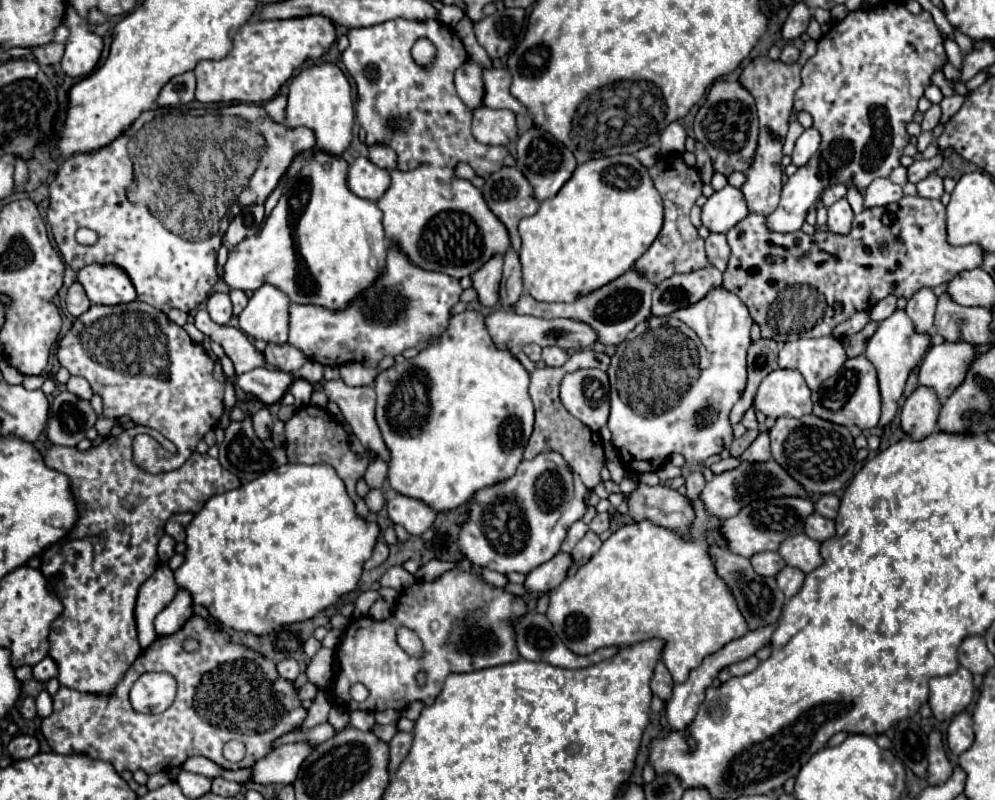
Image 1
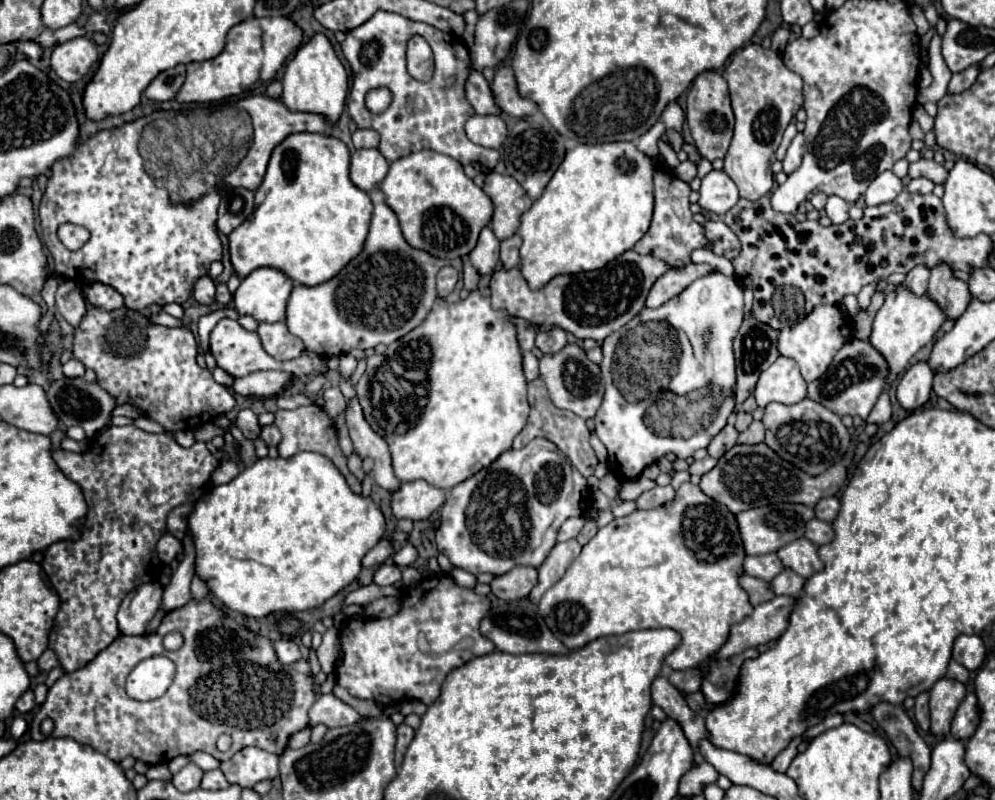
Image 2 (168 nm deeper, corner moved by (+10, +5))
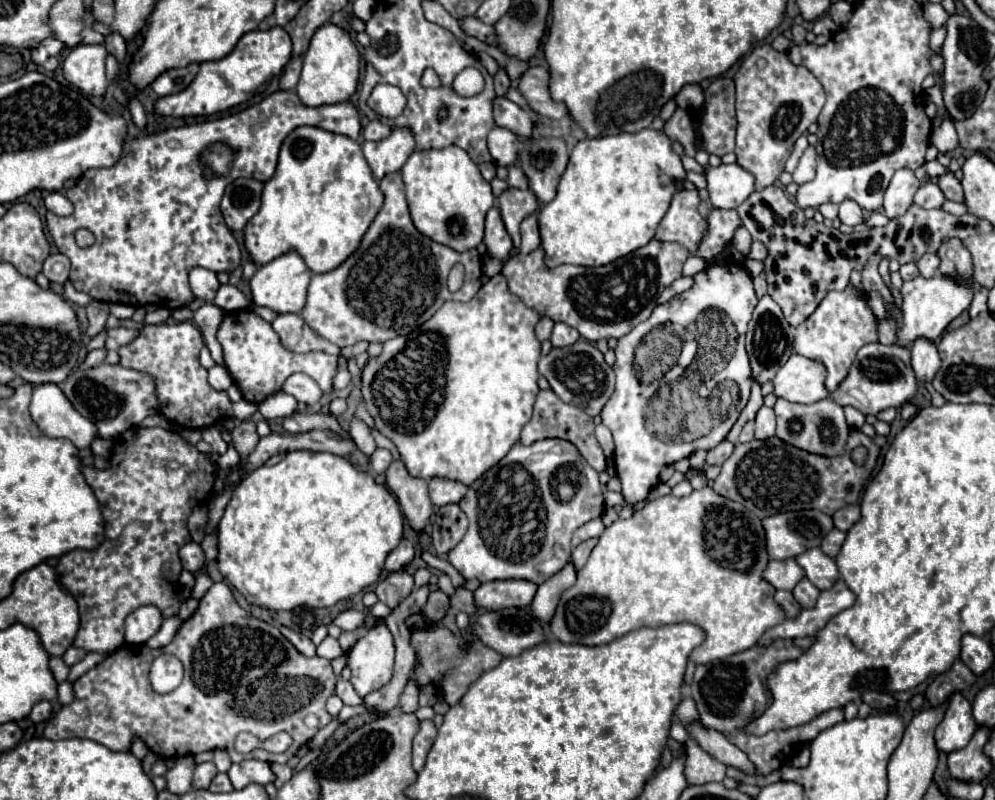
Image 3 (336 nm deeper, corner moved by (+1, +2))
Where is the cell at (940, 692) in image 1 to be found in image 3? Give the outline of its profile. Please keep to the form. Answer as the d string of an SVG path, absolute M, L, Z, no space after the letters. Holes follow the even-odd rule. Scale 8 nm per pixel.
M955 692L949 700L949 708L943 722L935 730L935 746L945 754L961 750L969 744L975 730L977 724L971 714L971 704L965 696Z

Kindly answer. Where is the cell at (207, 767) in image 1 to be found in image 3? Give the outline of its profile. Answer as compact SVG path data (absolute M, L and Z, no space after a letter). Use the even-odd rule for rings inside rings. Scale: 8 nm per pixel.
M215 750L215 766L217 766L217 770L219 772L227 772L229 768L231 768L231 758L229 758L229 754L225 752L225 750Z

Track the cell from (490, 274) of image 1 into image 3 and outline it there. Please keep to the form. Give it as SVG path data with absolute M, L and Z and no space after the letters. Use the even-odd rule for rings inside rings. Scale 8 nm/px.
M493 206L485 218L485 244L487 244L489 256L499 258L499 260L507 260L509 252L513 248L511 236L507 234L507 230L503 226L501 212L497 206Z

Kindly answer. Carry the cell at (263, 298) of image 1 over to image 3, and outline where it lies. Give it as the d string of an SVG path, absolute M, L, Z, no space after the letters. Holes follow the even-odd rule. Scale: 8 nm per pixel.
M289 250L287 254L259 266L259 270L255 272L255 276L251 278L251 296L253 296L253 304L255 306L267 306L279 314L299 314L301 308L305 306L307 300L307 288L309 288L309 280L311 280L311 270L307 268L305 260L301 258L299 252Z

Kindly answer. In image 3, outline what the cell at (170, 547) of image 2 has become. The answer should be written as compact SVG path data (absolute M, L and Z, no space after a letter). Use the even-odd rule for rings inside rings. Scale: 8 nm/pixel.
M189 542L187 546L183 546L183 550L179 550L179 556L181 556L181 562L183 562L183 568L189 570L189 572L199 572L205 564L205 554L201 550L199 544L195 542Z

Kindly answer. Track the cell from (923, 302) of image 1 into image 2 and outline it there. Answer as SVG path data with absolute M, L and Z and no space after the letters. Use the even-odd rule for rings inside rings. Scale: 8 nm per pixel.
M914 267L904 279L904 287L910 289L914 295L924 295L928 287L928 277L930 271L926 271L926 267Z

